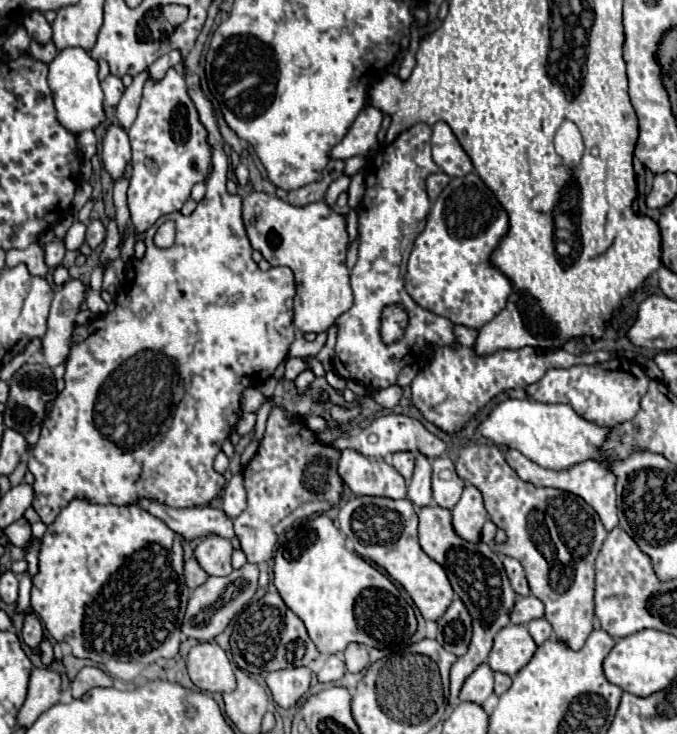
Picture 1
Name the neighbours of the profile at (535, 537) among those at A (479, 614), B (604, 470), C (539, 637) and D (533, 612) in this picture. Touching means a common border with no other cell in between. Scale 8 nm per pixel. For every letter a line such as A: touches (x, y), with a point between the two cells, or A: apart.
A: touches (494, 552)
B: touches (556, 488)
C: touches (550, 624)
D: touches (541, 603)

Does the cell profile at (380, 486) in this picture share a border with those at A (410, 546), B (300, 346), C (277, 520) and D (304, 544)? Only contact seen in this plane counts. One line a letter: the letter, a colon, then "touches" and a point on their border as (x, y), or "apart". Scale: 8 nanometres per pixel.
A: touches (379, 496)
B: apart
C: touches (337, 468)
D: apart

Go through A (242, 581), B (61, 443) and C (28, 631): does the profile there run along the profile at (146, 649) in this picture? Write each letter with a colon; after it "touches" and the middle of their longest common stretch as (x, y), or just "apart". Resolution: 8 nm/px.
A: touches (184, 613)
B: touches (92, 502)
C: touches (40, 620)

